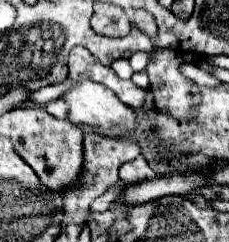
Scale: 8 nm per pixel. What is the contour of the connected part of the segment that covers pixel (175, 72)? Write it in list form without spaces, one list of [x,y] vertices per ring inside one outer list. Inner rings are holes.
[[[157,48],[149,52],[147,74],[151,80],[155,106],[175,118],[193,114],[193,108],[199,102],[199,86],[179,72],[179,64],[181,54],[177,54],[175,48]]]

